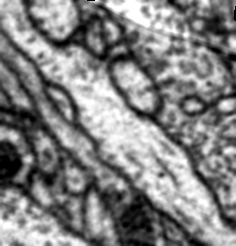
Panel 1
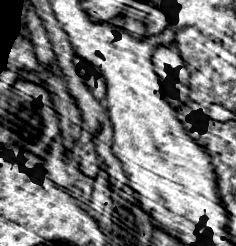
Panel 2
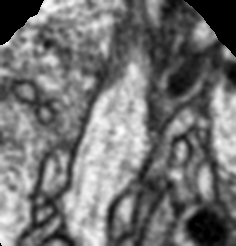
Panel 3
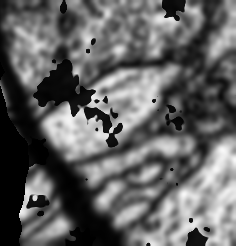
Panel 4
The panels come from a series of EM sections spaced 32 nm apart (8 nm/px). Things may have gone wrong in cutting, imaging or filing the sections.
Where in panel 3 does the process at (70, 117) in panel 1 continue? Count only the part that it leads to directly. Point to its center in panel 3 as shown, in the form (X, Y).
(122, 223)

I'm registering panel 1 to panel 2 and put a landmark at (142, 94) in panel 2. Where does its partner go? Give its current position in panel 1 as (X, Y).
(109, 109)

